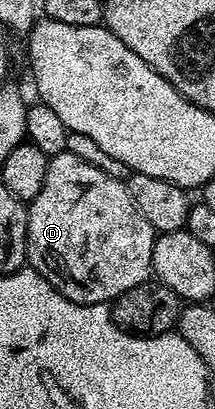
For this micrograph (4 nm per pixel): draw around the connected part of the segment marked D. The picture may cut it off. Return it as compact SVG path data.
M66 150L49 158L48 168L46 169L46 181L42 183L42 189L38 193L38 197L31 199L27 204L27 208L27 266L37 271L42 277L46 277L46 281L50 281L50 285L54 290L58 293L62 293L70 301L74 301L75 303L111 304L122 293L126 293L126 289L134 289L134 285L142 285L153 278L152 258L154 257L154 245L156 244L158 233L152 228L150 221L146 221L146 217L142 217L142 213L138 213L138 205L134 205L134 197L130 197L128 184L125 180L110 177L110 173L102 173L102 169L94 169L94 165L86 165L86 161L82 161L82 157L74 157L74 153L70 153Z

